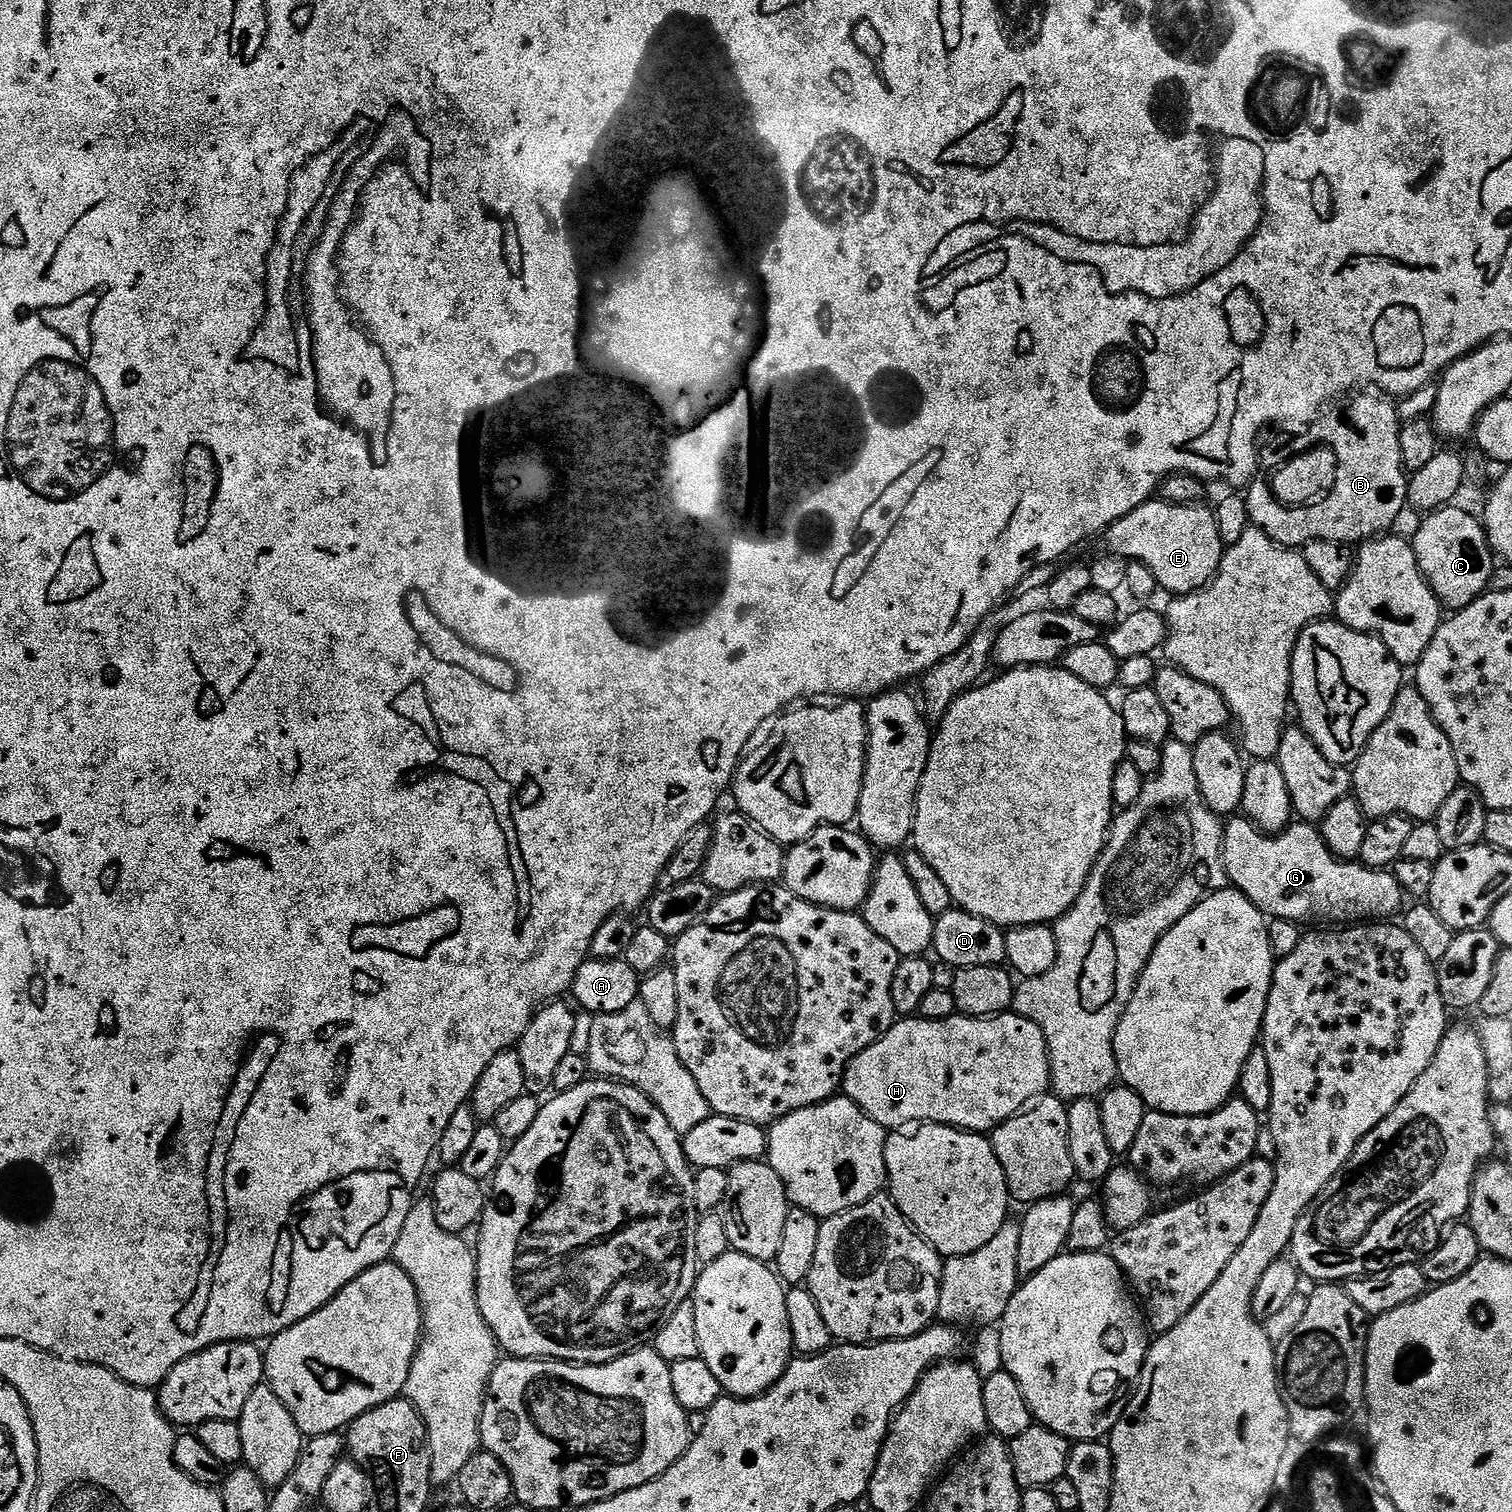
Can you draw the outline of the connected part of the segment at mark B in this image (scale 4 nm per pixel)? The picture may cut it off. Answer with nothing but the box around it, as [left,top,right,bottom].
[1246,394,1410,550]

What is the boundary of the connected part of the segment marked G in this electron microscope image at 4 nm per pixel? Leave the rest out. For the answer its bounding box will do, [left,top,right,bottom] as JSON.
[1224,818,1405,926]

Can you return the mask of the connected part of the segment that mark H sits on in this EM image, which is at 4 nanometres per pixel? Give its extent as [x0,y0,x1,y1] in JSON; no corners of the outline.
[842,1010,1051,1134]

